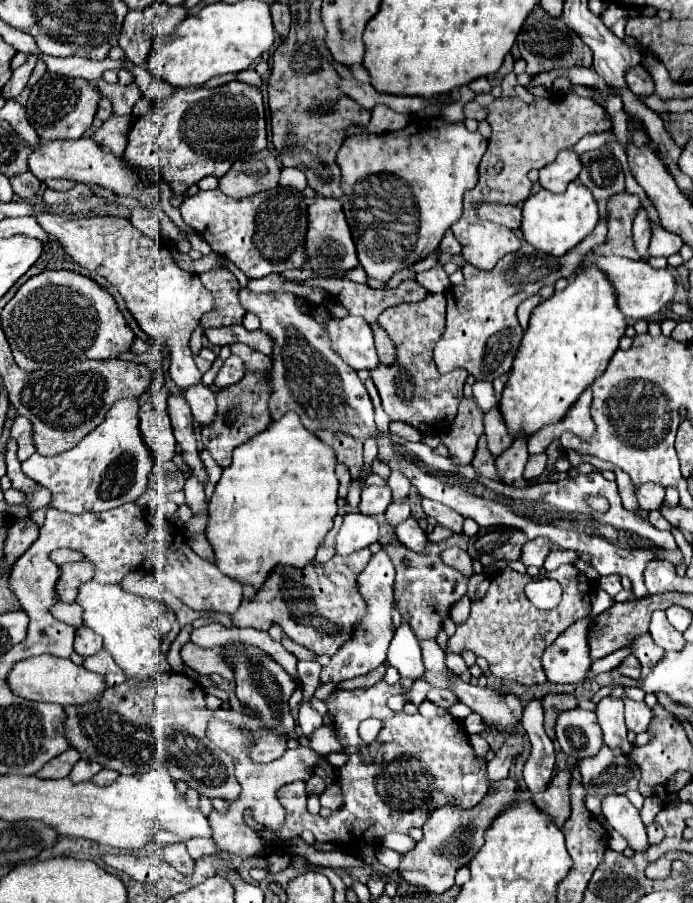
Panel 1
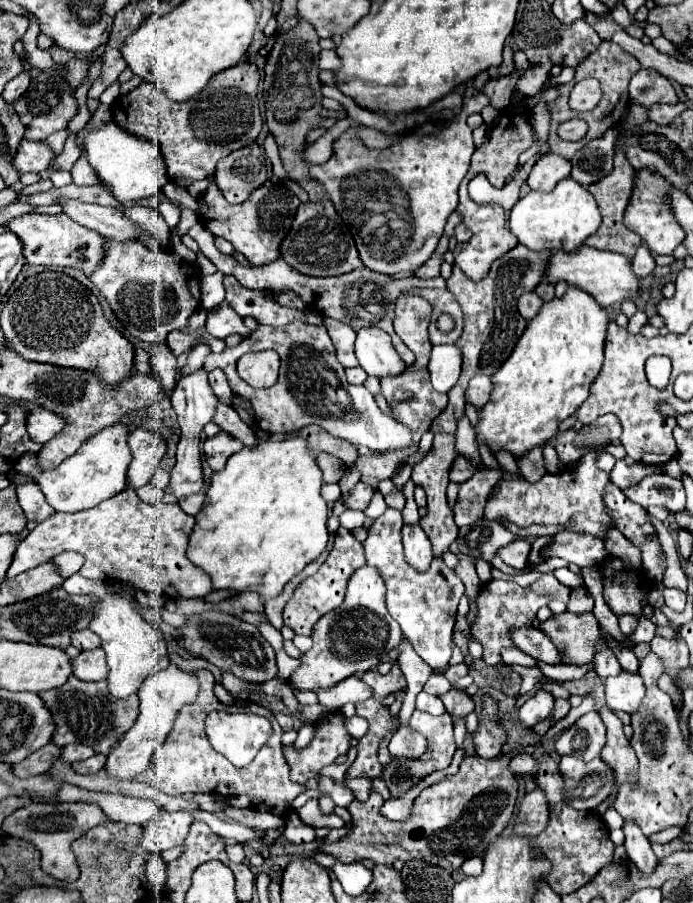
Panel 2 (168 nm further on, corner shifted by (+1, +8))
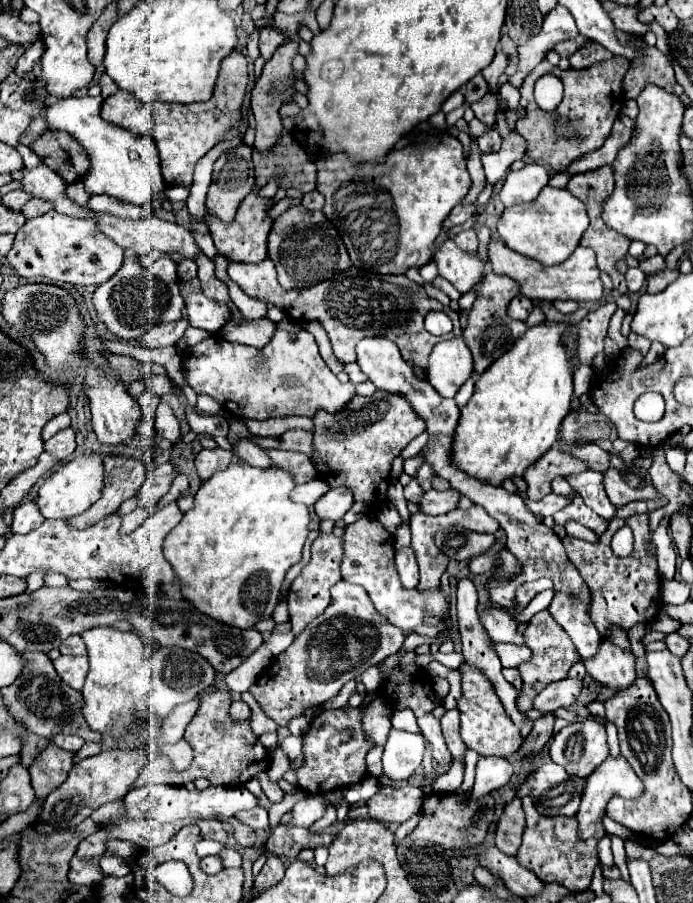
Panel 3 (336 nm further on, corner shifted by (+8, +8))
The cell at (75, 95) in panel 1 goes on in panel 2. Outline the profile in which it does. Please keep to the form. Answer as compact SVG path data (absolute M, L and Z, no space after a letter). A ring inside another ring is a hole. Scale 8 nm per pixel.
M53 69L41 71L37 77L33 77L29 89L13 103L13 107L19 115L19 121L25 127L25 139L29 141L41 141L47 135L65 129L69 119L77 113L77 101L73 97L71 87L67 87L67 81L63 79L63 75L59 75Z

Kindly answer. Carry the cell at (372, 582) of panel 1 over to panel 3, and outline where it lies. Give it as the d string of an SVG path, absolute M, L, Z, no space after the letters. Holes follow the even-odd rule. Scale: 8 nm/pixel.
M342 579L332 587L332 603L328 609L278 655L268 671L250 687L250 693L270 719L286 725L292 717L302 715L306 707L326 703L344 683L396 653L404 639L406 635L374 609L368 593L360 585Z

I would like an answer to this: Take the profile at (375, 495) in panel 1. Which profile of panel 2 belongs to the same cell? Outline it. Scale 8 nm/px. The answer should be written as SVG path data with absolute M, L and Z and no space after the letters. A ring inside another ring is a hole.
M357 483L349 495L343 495L339 497L339 501L347 507L347 509L357 509L357 511L365 511L365 507L369 505L371 497L373 497L373 489L369 485L363 485L363 483Z

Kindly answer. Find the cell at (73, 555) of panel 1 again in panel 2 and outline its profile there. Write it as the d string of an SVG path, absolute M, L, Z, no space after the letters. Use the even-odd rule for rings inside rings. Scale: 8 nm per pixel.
M61 553L61 555L53 557L51 563L53 563L65 577L69 577L69 575L73 575L73 573L77 573L77 571L81 569L83 557L79 557L79 553Z

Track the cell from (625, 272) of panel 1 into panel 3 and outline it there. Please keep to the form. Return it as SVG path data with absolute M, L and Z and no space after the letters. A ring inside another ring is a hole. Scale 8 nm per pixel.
M490 239L488 257L490 257L494 273L502 273L502 275L508 275L514 281L518 281L520 293L530 299L540 299L540 301L572 299L572 301L584 303L584 301L600 301L600 297L602 297L602 279L600 279L600 271L596 267L596 253L588 247L578 247L570 255L570 259L566 259L564 263L546 267L530 257L524 257L516 251L508 249L500 239Z

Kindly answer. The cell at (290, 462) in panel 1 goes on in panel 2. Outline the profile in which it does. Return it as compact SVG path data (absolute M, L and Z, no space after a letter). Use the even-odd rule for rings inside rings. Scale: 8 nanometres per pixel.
M275 437L261 439L255 449L241 449L229 457L225 469L211 475L207 487L207 499L203 509L195 515L195 527L187 549L187 559L203 569L211 581L213 591L227 589L233 595L255 591L263 601L277 597L285 583L293 579L307 563L315 561L327 545L327 503L321 499L321 469L315 465L315 453L307 449L301 437L287 437L277 441Z

